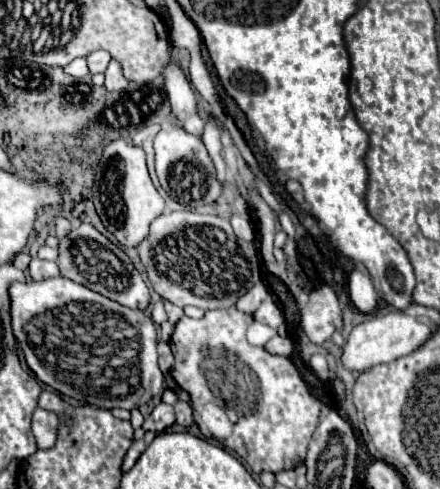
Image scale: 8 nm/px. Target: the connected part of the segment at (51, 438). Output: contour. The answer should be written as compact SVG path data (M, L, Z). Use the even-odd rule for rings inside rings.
M35 409L33 413L33 435L37 439L39 449L51 449L57 441L57 425L59 417L49 413L47 409Z

